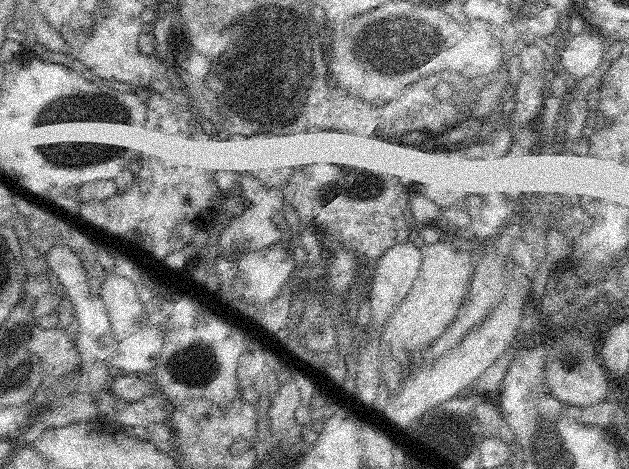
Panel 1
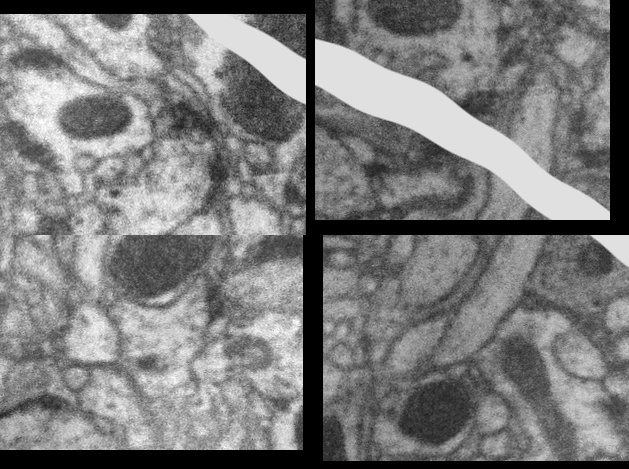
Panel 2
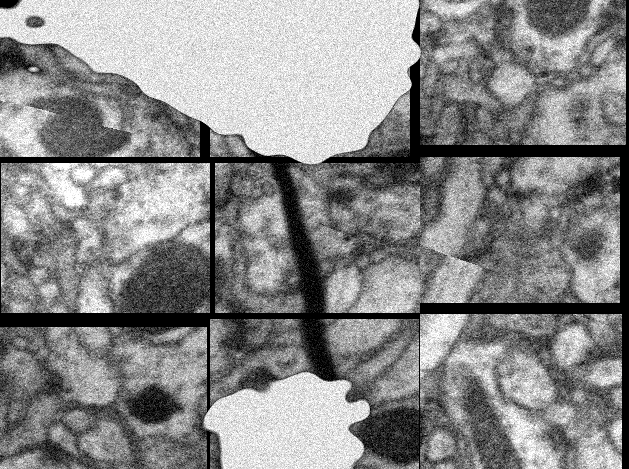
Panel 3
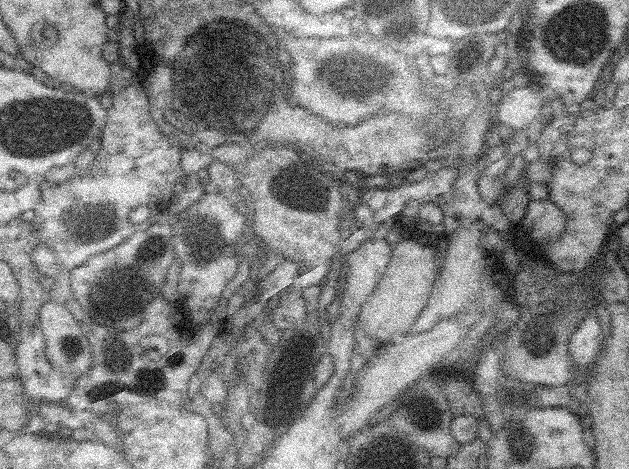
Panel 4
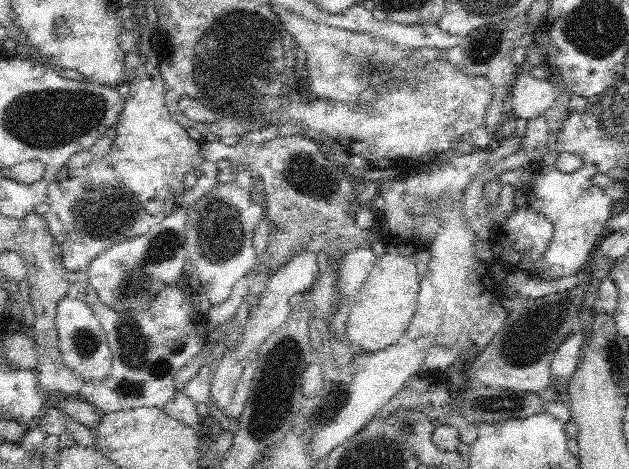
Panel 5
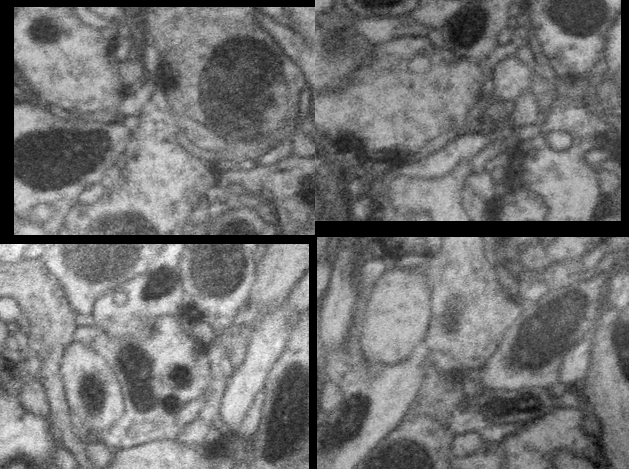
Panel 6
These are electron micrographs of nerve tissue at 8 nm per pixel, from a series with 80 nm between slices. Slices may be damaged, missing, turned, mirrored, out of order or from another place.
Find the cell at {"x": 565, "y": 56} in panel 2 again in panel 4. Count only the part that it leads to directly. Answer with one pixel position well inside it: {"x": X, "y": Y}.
{"x": 519, "y": 108}

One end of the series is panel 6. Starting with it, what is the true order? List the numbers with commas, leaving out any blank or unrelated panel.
6, 5, 4, 1, 3, 2

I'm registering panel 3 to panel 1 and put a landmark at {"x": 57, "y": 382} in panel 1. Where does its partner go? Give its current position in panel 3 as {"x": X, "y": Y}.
{"x": 30, "y": 399}

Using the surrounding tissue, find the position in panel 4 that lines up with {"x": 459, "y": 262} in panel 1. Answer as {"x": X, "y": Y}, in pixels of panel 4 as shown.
{"x": 429, "y": 256}

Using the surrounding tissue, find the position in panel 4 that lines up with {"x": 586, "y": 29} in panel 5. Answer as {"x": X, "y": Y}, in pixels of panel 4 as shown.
{"x": 570, "y": 37}

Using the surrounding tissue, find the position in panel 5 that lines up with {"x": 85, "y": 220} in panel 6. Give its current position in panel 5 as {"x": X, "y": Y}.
{"x": 71, "y": 181}

